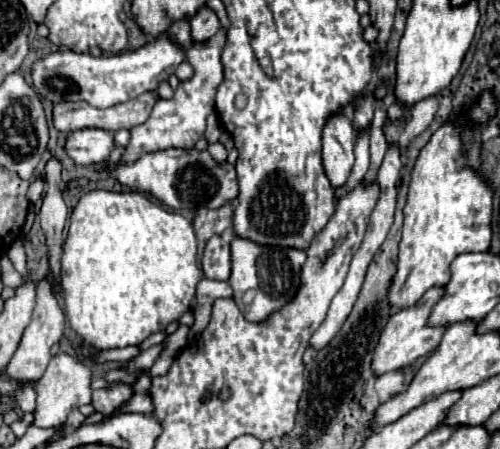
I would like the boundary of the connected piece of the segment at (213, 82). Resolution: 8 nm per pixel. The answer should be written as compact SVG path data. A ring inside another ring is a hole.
M220 29L208 43L186 49L186 59L194 67L194 77L188 81L182 81L176 87L174 97L170 101L158 99L152 109L152 115L148 117L148 121L144 125L136 125L130 129L132 139L130 139L130 145L126 147L126 155L122 157L122 161L136 161L144 153L162 151L168 147L192 149L194 143L200 137L204 137L206 117L214 111L214 95L222 81L220 53L224 49L224 43L226 43L226 31Z

